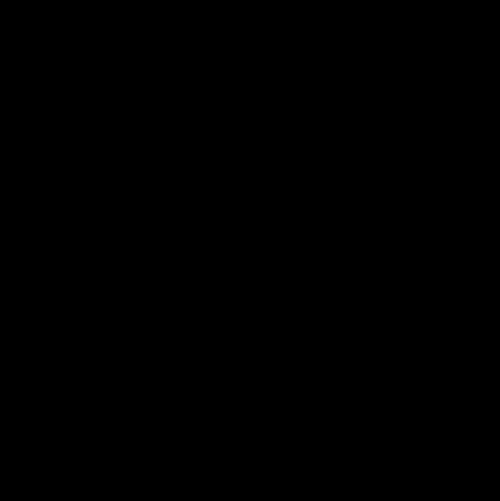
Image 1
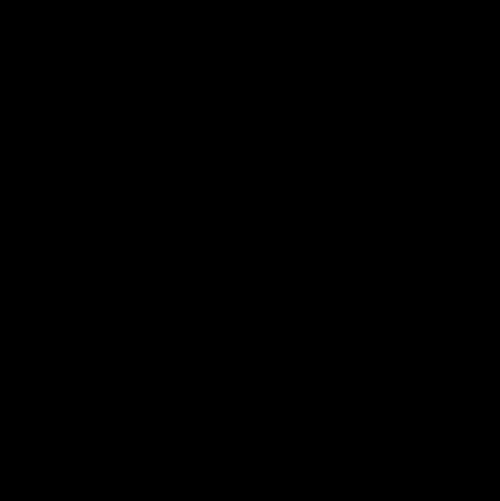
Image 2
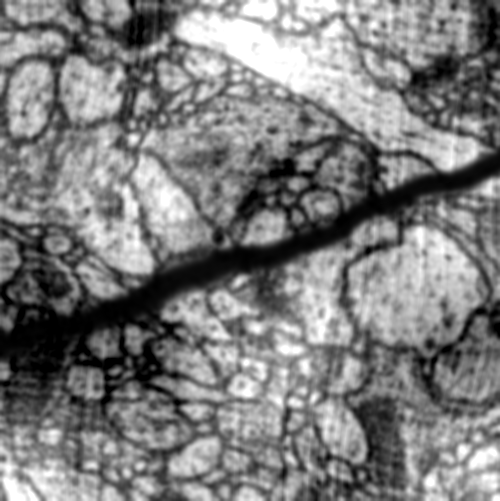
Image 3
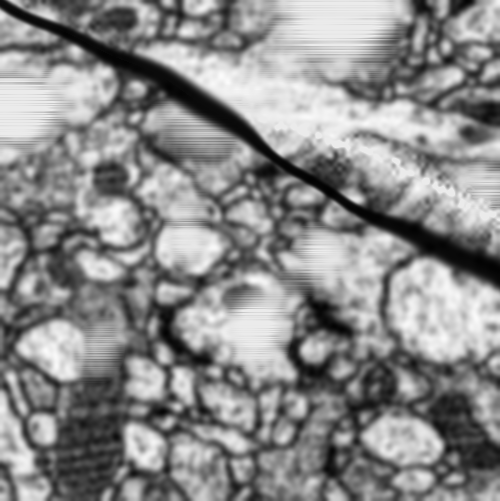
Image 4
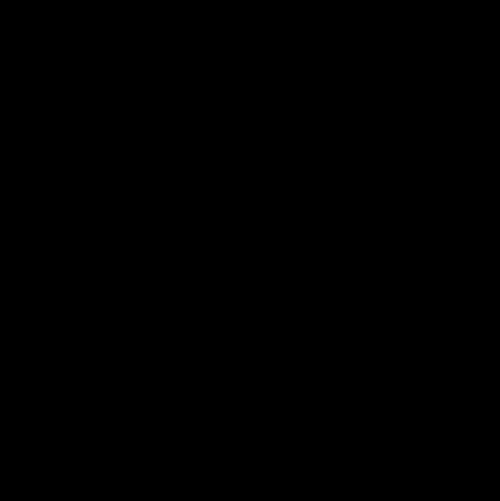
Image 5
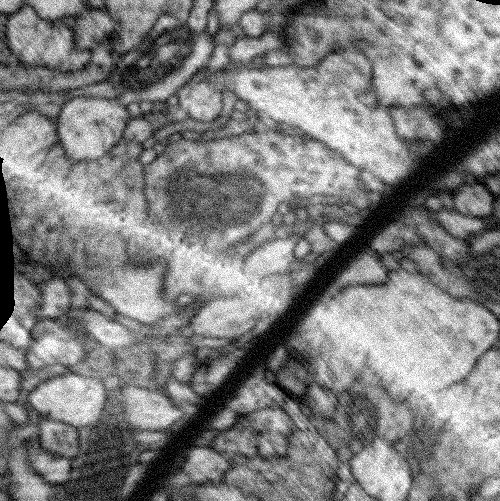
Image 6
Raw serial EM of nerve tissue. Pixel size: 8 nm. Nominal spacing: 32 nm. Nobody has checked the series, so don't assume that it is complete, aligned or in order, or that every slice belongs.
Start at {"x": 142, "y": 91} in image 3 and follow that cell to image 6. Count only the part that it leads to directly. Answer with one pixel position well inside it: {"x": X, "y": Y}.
{"x": 138, "y": 131}

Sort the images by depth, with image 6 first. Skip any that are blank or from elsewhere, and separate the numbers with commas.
6, 4, 3

